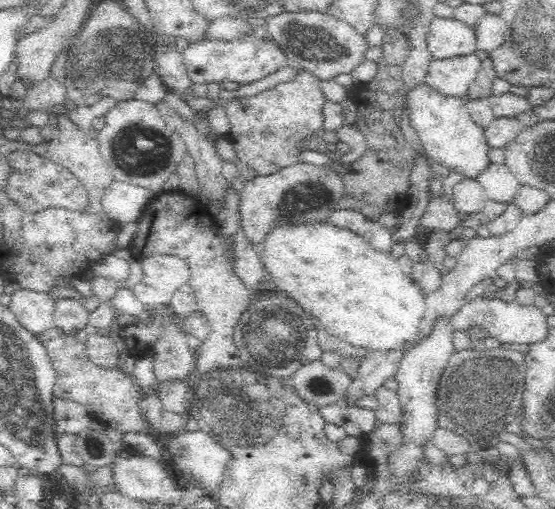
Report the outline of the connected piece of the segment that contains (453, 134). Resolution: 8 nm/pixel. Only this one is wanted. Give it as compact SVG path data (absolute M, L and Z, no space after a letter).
M424 84L411 92L409 100L411 125L432 162L442 164L452 174L462 174L464 178L477 180L491 165L491 146L485 139L484 128L474 122L460 97L441 95Z

